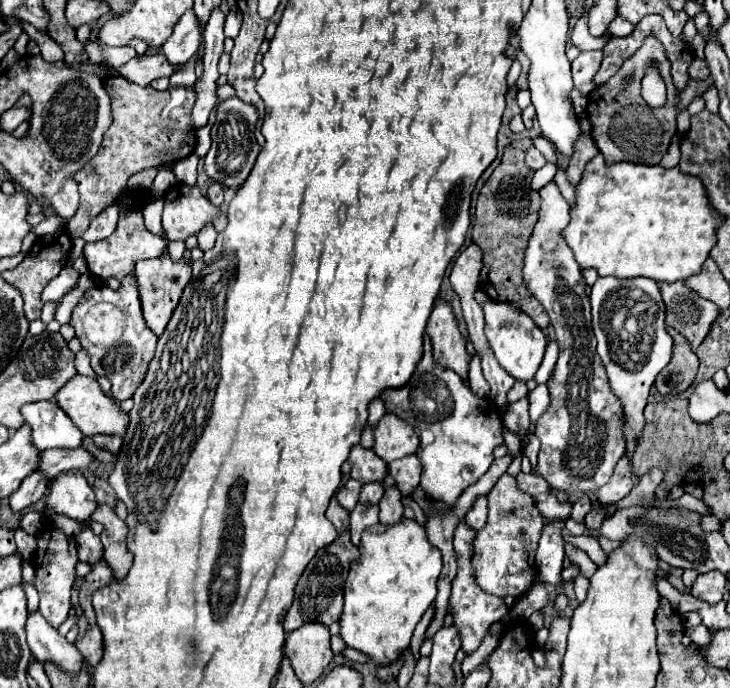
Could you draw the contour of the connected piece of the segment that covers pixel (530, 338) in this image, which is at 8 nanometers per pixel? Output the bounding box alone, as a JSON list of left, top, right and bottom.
[484,301,546,381]

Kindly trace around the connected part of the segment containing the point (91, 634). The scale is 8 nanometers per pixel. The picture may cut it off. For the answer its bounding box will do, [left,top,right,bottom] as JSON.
[76,627,102,667]

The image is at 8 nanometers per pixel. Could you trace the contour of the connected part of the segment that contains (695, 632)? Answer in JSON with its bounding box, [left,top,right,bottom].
[688,625,710,645]

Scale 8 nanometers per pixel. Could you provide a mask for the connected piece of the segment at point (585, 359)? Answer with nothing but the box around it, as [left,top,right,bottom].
[522,183,624,493]

